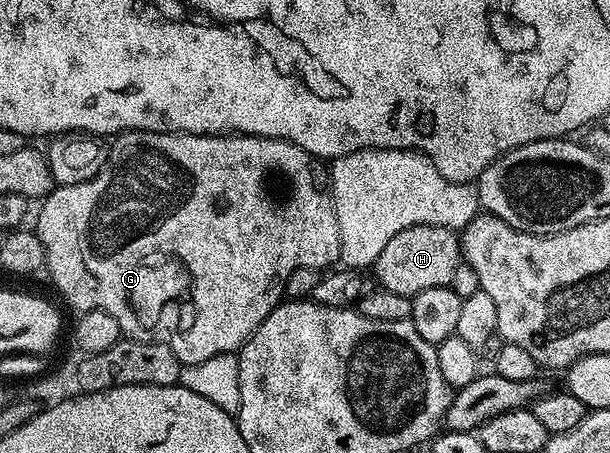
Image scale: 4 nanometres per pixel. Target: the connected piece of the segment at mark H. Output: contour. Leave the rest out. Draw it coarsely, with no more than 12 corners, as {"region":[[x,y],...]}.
{"region":[[413,225],[381,249],[380,288],[413,297],[449,287],[461,239]]}

